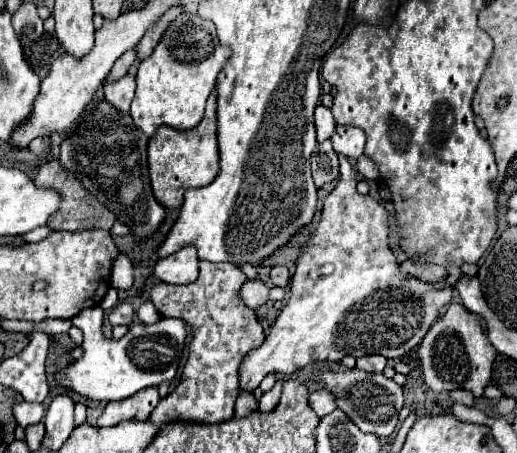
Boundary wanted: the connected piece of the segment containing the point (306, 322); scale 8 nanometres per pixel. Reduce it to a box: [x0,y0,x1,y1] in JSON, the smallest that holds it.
[238,155,454,393]

